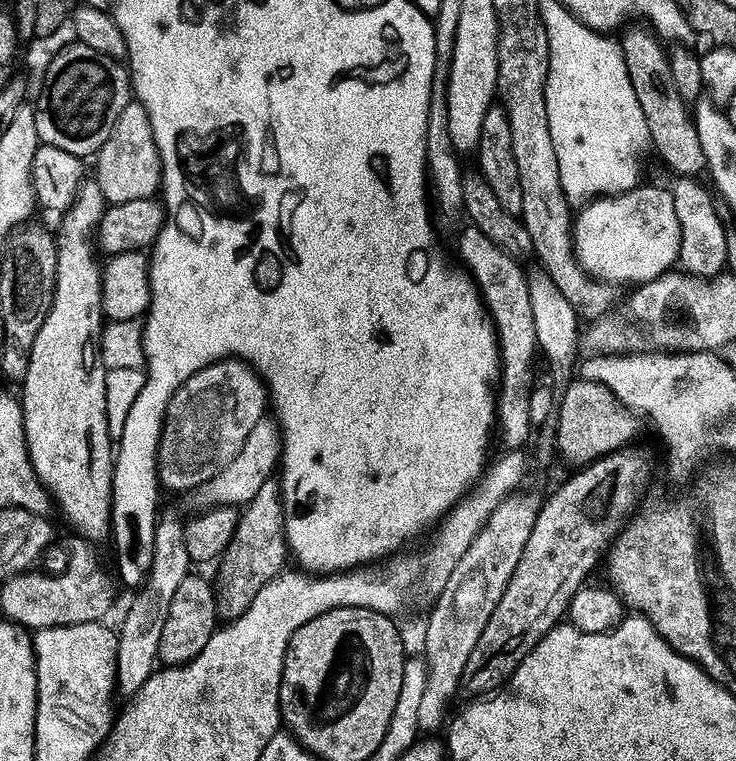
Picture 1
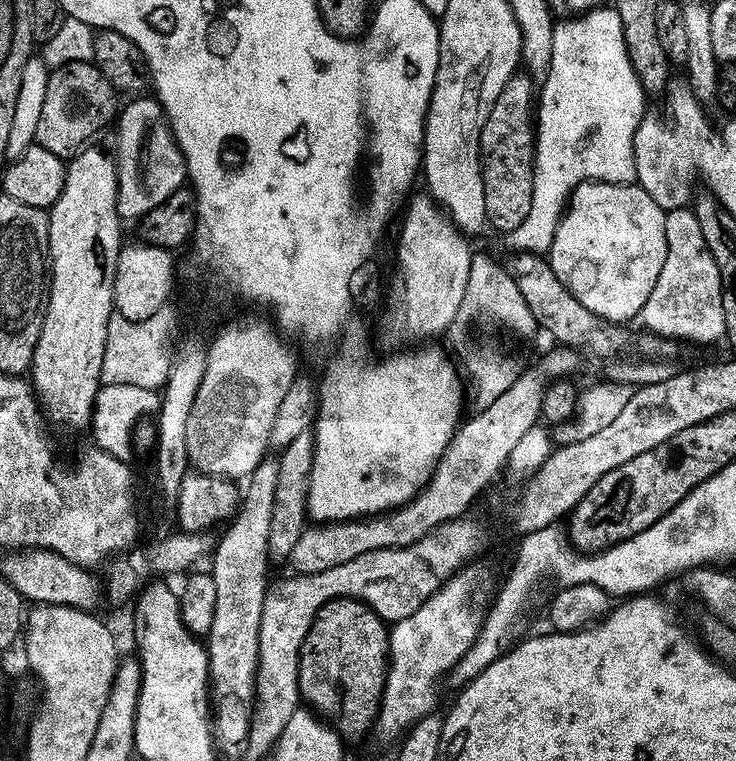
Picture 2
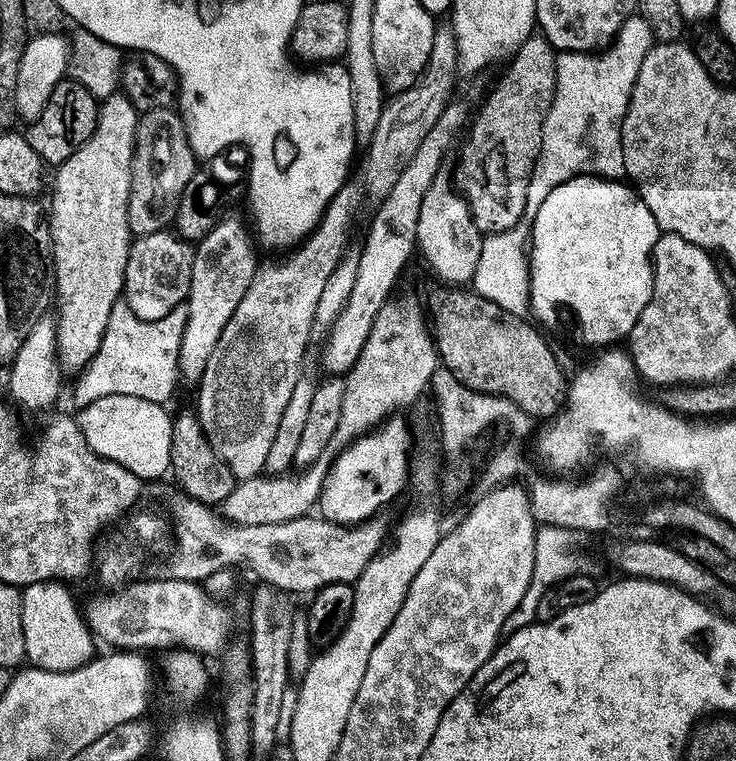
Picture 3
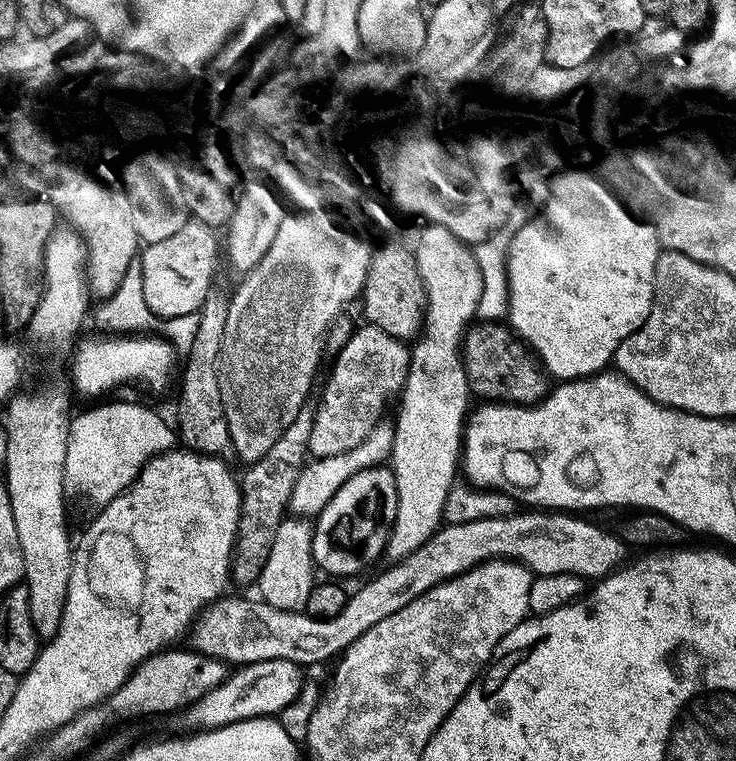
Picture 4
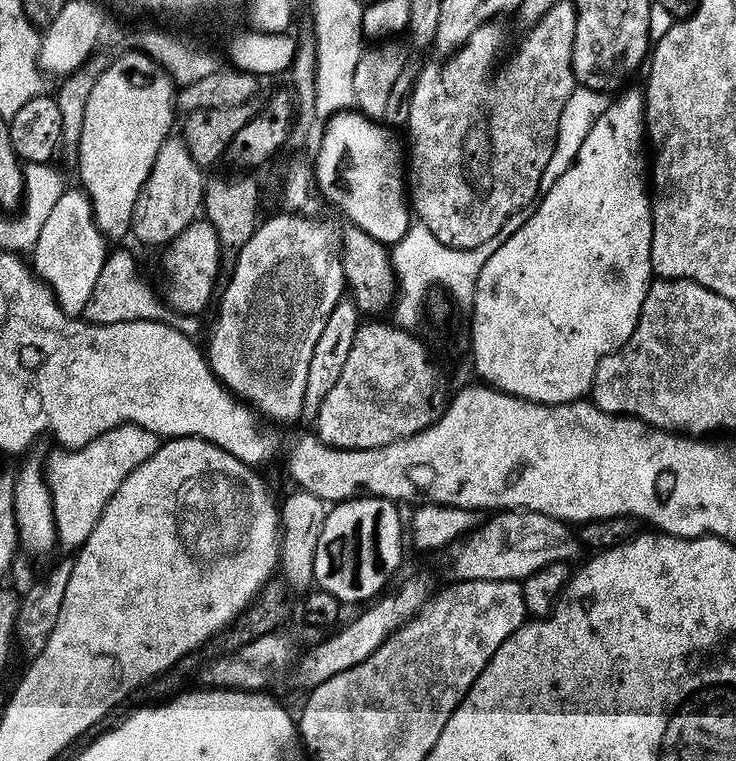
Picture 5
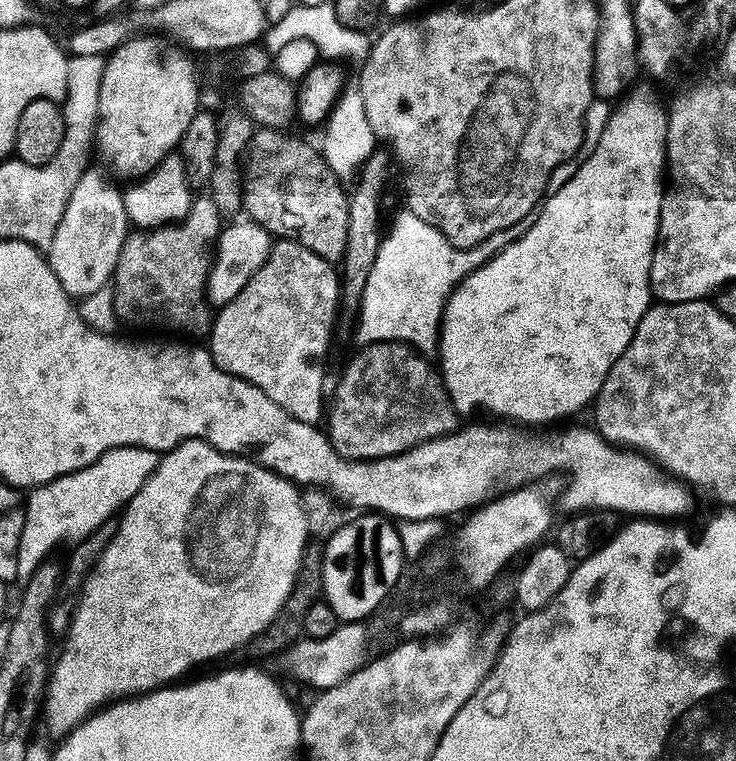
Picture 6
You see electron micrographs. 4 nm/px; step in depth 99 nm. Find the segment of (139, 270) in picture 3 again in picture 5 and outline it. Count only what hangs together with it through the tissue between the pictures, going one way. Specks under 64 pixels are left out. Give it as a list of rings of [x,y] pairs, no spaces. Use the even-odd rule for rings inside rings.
[[[197,218],[178,238],[174,238],[163,249],[164,264],[172,285],[168,288],[168,300],[182,315],[200,316],[203,308],[212,300],[216,288],[216,275],[221,275],[221,249],[214,226],[205,218]]]

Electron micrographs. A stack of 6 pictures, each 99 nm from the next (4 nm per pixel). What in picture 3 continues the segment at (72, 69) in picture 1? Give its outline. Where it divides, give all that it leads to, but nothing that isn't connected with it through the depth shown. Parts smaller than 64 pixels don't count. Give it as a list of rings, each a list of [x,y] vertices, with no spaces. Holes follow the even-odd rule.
[[[71,78],[60,80],[54,86],[53,93],[50,94],[41,116],[27,125],[26,135],[30,146],[38,150],[45,165],[64,164],[66,158],[70,158],[70,154],[77,152],[88,141],[90,134],[94,134],[99,113],[100,104],[86,86],[80,85],[78,81]]]

